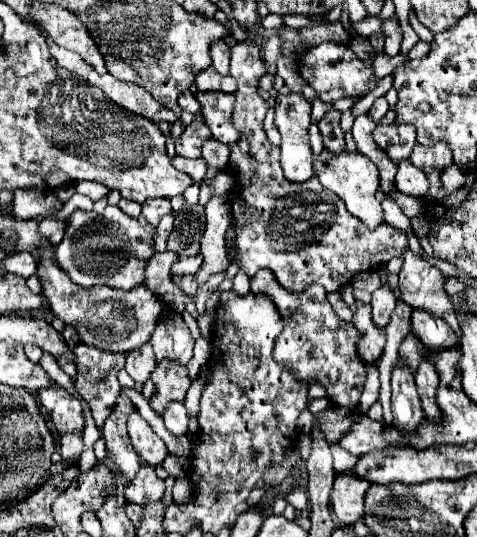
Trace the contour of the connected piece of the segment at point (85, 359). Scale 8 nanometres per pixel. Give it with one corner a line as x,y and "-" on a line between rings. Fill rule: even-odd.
78,343
72,351
76,355
76,375
72,377
72,383
76,387
76,391
82,395
86,407
90,409
96,427
102,429
104,421
108,419
108,415
114,409
114,401
116,395
120,393
120,383
116,379
118,371
124,369
124,353
110,353
110,351
102,351
84,343

